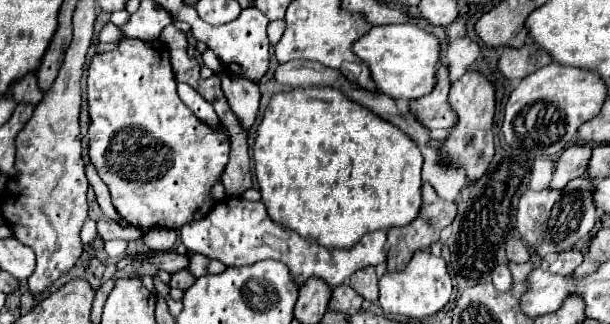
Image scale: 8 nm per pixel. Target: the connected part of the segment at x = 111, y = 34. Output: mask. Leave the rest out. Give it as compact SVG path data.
M108 21L108 23L102 27L102 31L100 31L100 35L98 35L98 41L100 41L100 43L118 43L121 37L122 35L118 27Z

